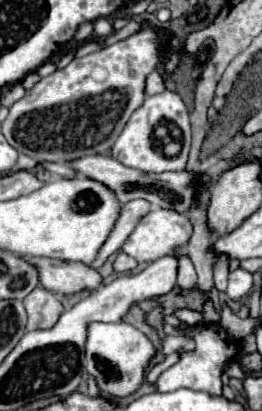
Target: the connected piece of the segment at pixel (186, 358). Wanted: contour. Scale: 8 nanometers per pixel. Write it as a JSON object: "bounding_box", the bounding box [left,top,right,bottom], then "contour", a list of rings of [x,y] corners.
{"bounding_box":[157,325,237,395],"contour":[[[207,325],[207,327],[195,327],[189,329],[187,335],[195,337],[197,349],[193,353],[181,351],[181,359],[177,365],[169,367],[167,371],[163,371],[157,379],[157,391],[167,393],[167,391],[175,391],[181,387],[193,389],[193,391],[207,391],[213,395],[221,395],[221,373],[227,365],[229,359],[233,359],[237,355],[237,343],[233,339],[229,339],[229,335],[219,327],[219,325]]]}

